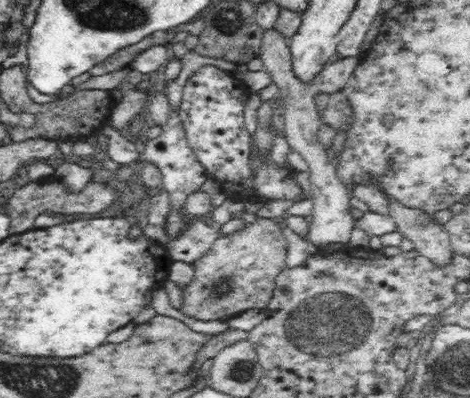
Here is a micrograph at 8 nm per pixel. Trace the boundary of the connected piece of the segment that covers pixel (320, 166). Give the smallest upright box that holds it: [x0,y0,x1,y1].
[260,32,361,248]

